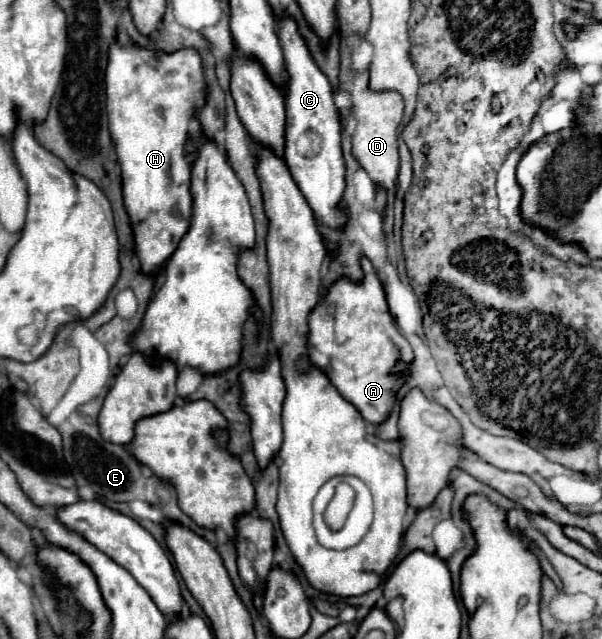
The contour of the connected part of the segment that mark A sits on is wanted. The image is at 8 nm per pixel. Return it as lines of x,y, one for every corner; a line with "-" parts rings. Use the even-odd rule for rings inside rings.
362,259
362,269
364,269
364,283
352,283
348,279
340,279
336,281
328,293
320,299
320,303
316,305
316,309
310,315
310,337
308,337
308,351
310,351
310,359
316,367
320,367
328,379
332,381
332,385
338,389
338,393
352,403
360,415
370,421
372,425
382,423
394,403
394,393
400,385
400,375
392,375
390,369
394,367
394,363
398,359
404,359
406,363
412,361
412,351
408,341
398,333
390,313
388,313
388,305
384,299
384,289
382,283
372,267
372,263
368,259

